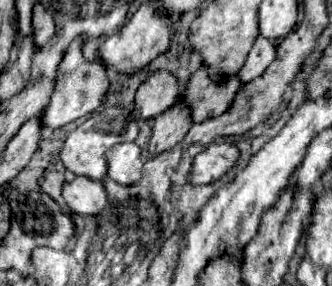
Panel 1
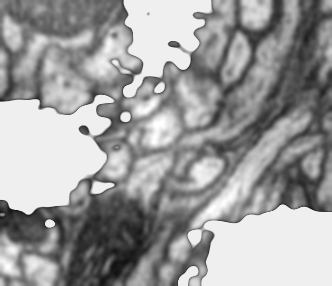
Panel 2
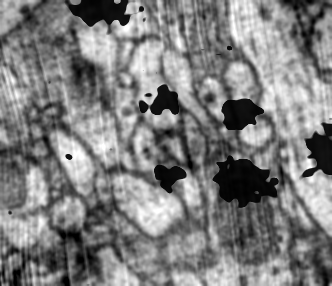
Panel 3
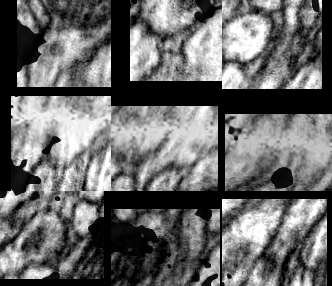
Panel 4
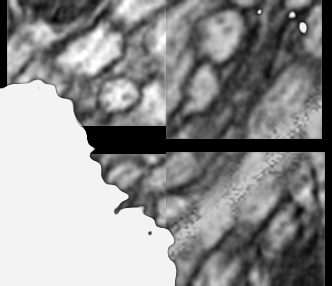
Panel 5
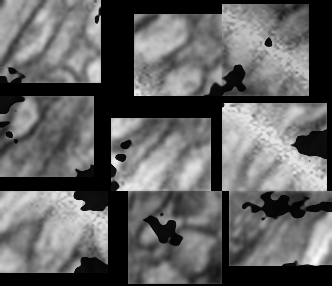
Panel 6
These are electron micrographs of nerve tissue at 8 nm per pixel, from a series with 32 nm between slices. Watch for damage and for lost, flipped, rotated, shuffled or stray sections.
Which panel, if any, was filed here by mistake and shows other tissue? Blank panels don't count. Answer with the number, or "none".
3

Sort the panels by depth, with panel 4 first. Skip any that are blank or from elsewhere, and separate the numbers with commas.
4, 5, 6, 1, 2

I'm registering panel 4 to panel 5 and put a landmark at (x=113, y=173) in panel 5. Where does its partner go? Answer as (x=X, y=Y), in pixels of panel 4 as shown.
(x=152, y=186)

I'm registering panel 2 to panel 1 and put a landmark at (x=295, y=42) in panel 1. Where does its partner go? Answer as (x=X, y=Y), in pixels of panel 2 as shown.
(x=271, y=40)

